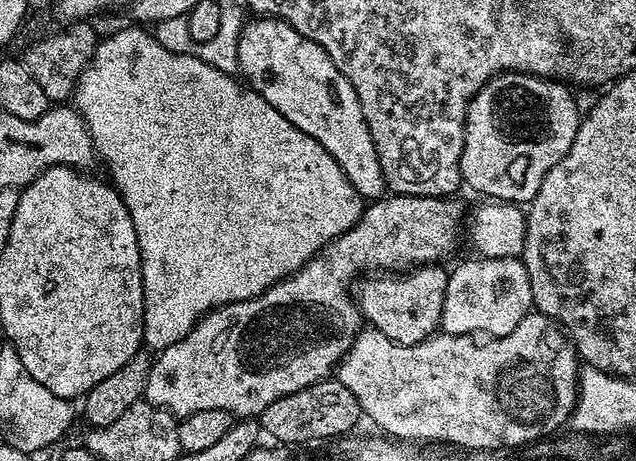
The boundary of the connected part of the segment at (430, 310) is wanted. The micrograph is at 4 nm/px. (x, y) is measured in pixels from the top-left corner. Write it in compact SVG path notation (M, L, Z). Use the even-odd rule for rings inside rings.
M441 264L420 265L389 275L370 275L356 289L356 304L365 324L388 335L398 345L415 345L435 336L441 326L441 311L450 274Z

